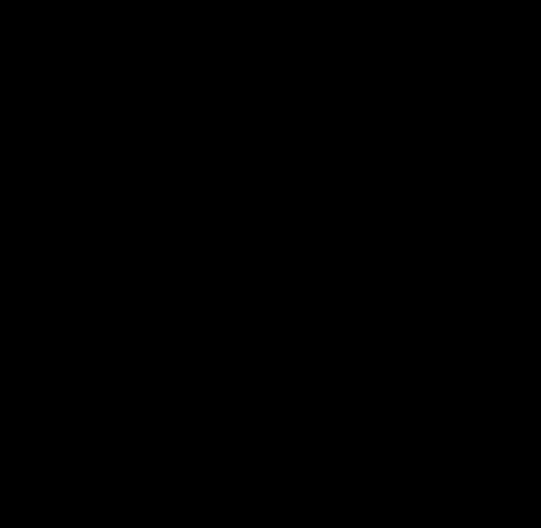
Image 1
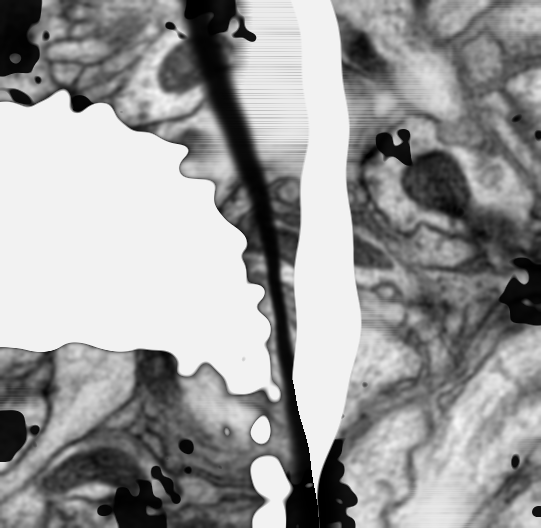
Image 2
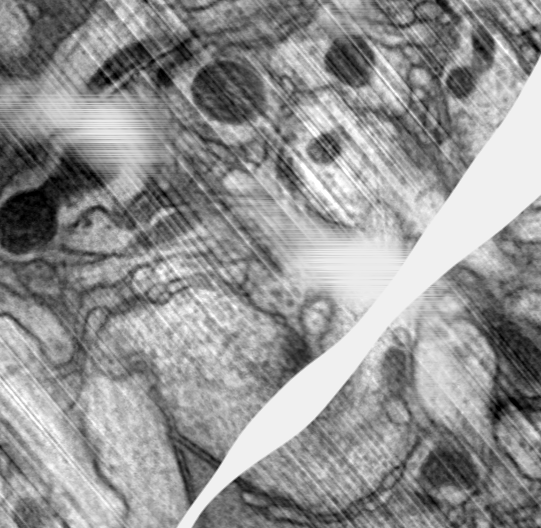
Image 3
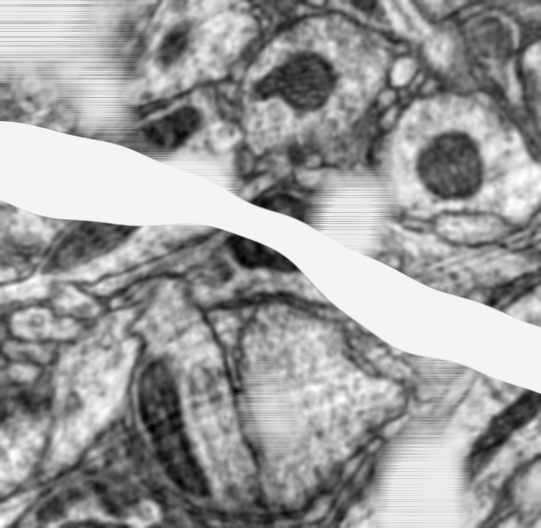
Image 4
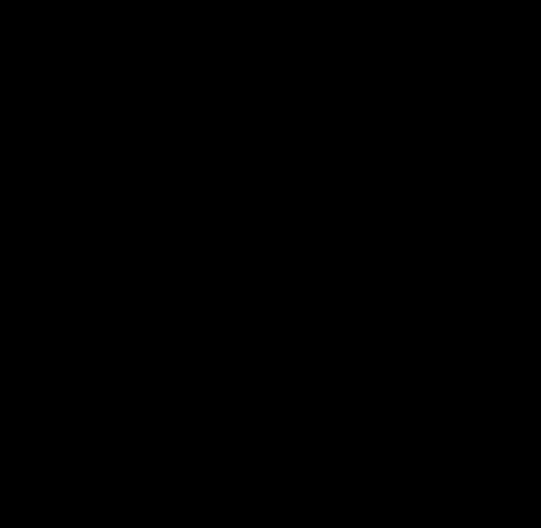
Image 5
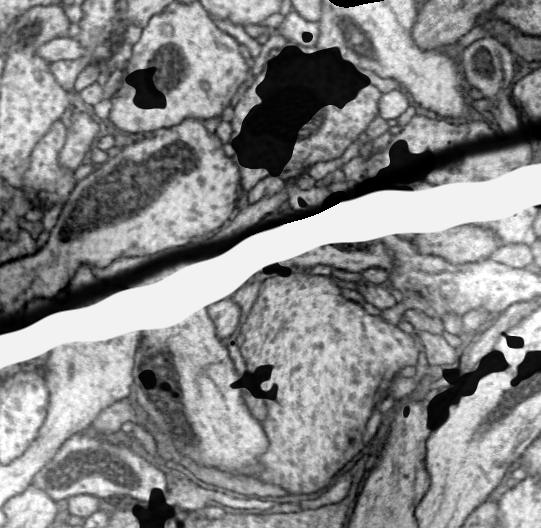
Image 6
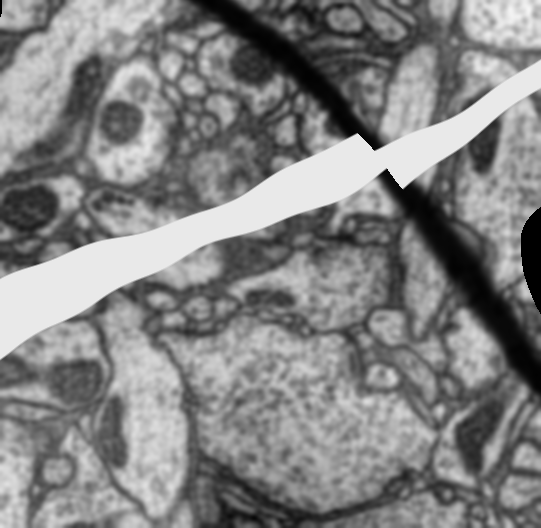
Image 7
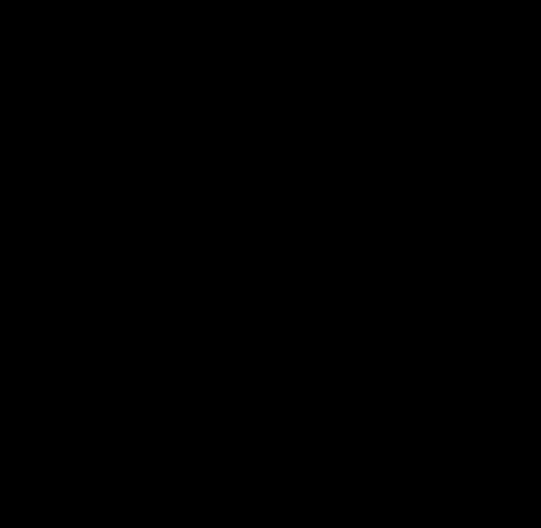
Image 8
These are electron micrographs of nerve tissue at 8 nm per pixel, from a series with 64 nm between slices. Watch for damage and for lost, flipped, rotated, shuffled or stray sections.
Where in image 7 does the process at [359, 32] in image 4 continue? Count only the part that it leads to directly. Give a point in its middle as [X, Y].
[257, 70]

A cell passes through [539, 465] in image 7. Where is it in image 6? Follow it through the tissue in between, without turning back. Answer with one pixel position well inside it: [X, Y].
[31, 514]

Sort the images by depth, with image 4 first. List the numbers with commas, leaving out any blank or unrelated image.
4, 6, 2, 3, 7

